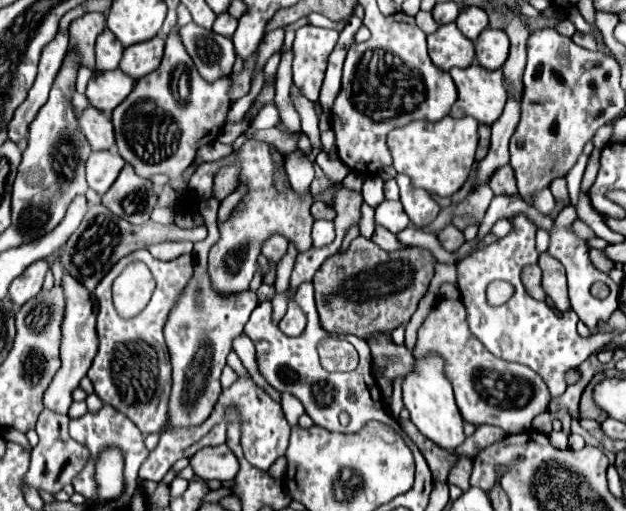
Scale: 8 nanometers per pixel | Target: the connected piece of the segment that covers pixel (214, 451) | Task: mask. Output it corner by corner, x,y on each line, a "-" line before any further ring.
225,444
199,450
195,456
191,456
191,466
203,480
227,482
233,480
239,472
239,462

